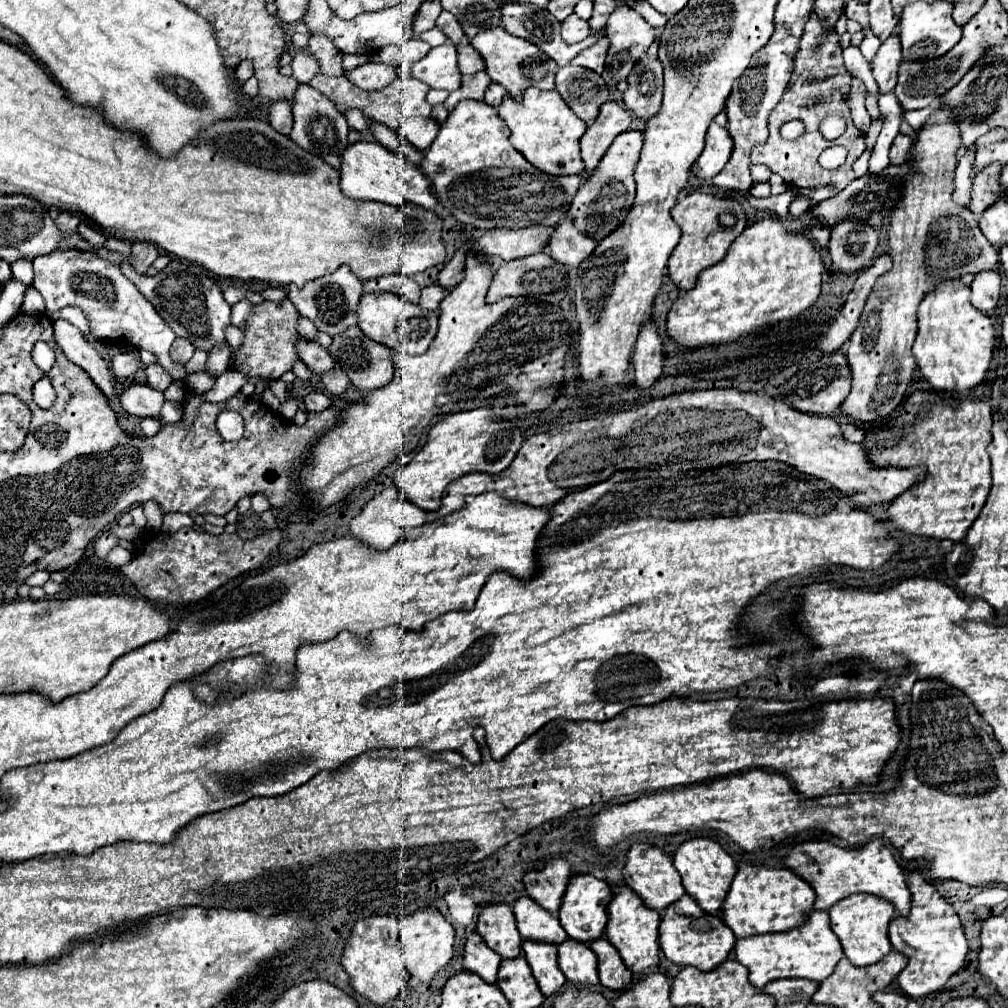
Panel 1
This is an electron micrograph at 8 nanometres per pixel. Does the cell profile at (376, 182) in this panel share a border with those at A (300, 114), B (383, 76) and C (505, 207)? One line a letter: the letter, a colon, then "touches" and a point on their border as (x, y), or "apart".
A: touches (341, 155)
B: apart
C: touches (430, 184)

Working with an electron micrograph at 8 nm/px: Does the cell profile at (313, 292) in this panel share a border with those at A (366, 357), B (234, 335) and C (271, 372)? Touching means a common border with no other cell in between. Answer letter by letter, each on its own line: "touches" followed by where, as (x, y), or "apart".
A: touches (345, 329)
B: apart
C: touches (293, 304)

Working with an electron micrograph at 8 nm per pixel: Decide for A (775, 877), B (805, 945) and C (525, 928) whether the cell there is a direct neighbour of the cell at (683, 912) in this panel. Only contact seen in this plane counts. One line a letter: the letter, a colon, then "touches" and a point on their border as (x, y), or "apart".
A: touches (728, 927)
B: touches (733, 947)
C: apart

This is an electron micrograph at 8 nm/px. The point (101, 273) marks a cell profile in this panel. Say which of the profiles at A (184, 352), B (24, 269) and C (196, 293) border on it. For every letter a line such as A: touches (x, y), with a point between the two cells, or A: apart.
A: touches (169, 354)
B: touches (33, 272)
C: touches (148, 301)

